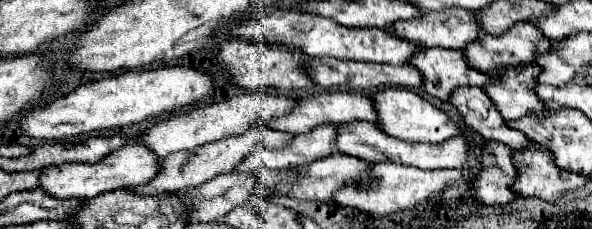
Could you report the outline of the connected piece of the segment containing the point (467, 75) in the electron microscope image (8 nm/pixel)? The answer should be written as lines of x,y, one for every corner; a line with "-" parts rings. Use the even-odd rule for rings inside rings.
442,47
422,49
410,59
410,65
422,73
426,91
440,101
448,101
452,91
458,87
484,87
486,83
498,83
498,77
470,67
464,51

